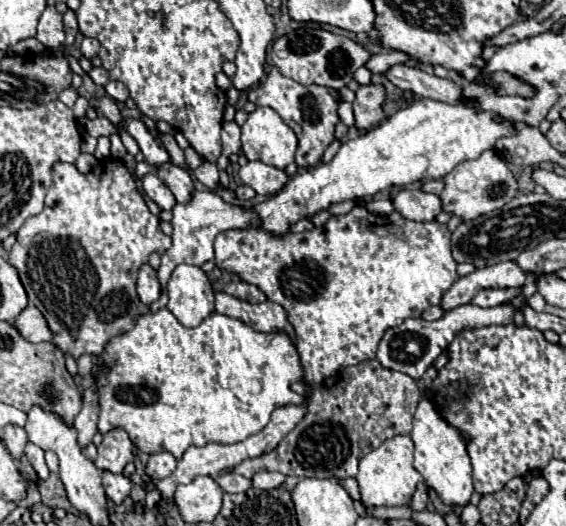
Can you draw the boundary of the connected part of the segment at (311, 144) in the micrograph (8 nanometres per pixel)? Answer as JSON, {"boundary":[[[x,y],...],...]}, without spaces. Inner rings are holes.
{"boundary":[[[276,67],[270,69],[270,73],[248,91],[248,101],[254,105],[268,105],[272,107],[282,121],[296,133],[298,137],[298,149],[296,149],[296,165],[300,169],[308,169],[320,163],[324,149],[336,139],[334,127],[340,121],[338,117],[338,105],[340,95],[330,87],[320,85],[300,85],[294,79],[284,77]]]}

